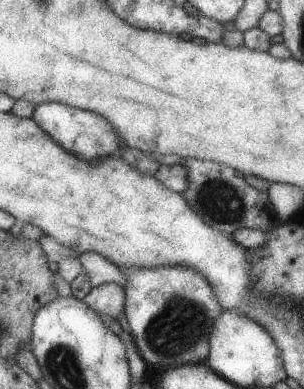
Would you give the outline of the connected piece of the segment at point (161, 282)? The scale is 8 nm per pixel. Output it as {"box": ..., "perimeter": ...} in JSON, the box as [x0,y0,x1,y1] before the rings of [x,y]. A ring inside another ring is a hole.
{"box":[121,265,223,370],"perimeter":[[[183,265],[151,269],[121,266],[125,275],[124,313],[139,355],[149,365],[166,370],[179,365],[206,363],[209,335],[223,307],[201,271]]]}

